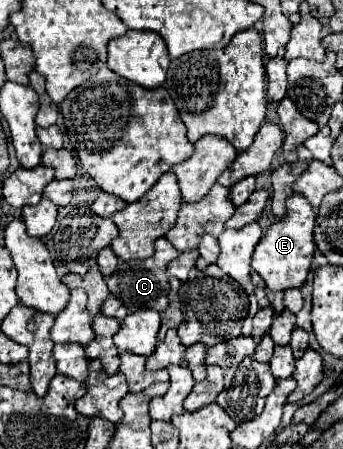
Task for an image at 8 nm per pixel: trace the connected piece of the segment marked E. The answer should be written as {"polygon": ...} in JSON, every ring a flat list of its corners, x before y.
{"polygon":[[293,193,287,199,287,213,283,219,275,221,267,233,261,237,261,241,255,247,253,253,253,269,261,275,261,279,267,283,267,289,271,291,287,291,287,289,301,289,305,285,309,265,315,253,315,241,313,241,313,227,315,227,315,211,309,205,309,201]]}

